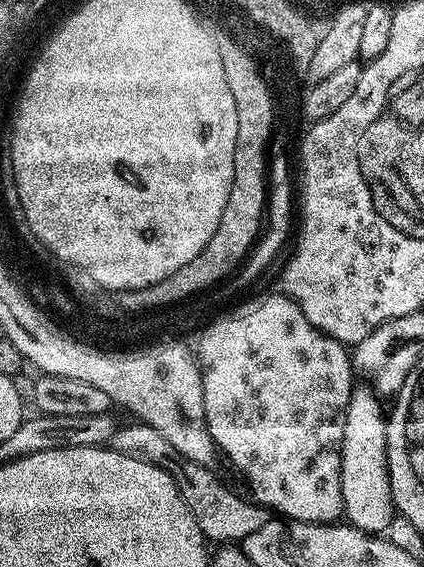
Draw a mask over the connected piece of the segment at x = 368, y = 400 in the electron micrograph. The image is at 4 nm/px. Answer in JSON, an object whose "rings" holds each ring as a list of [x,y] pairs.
{"rings":[[[358,385],[354,389],[349,398],[349,407],[343,415],[345,427],[341,445],[341,495],[343,514],[348,525],[357,526],[367,534],[380,535],[395,519],[385,451],[387,414],[384,409],[381,411],[382,399],[368,385],[365,386]]]}

